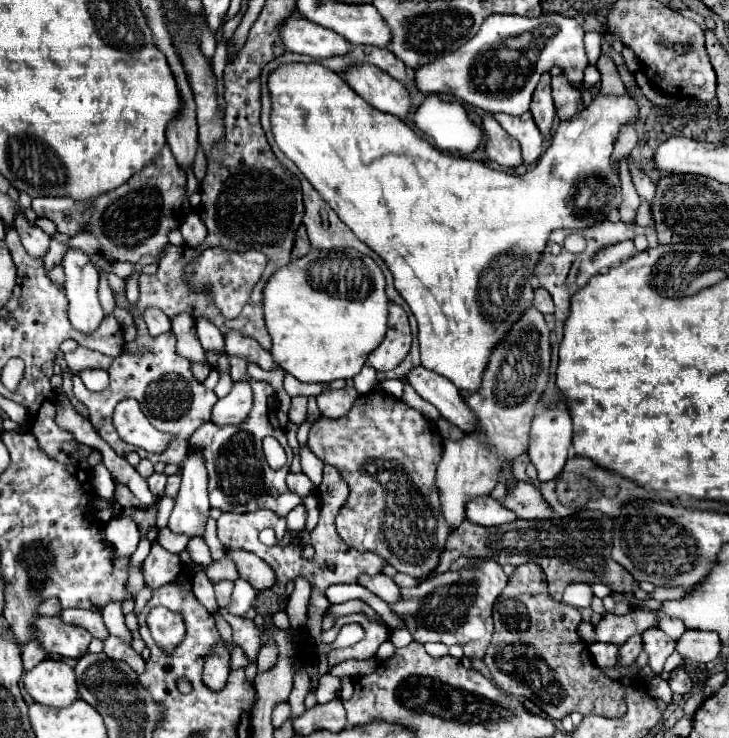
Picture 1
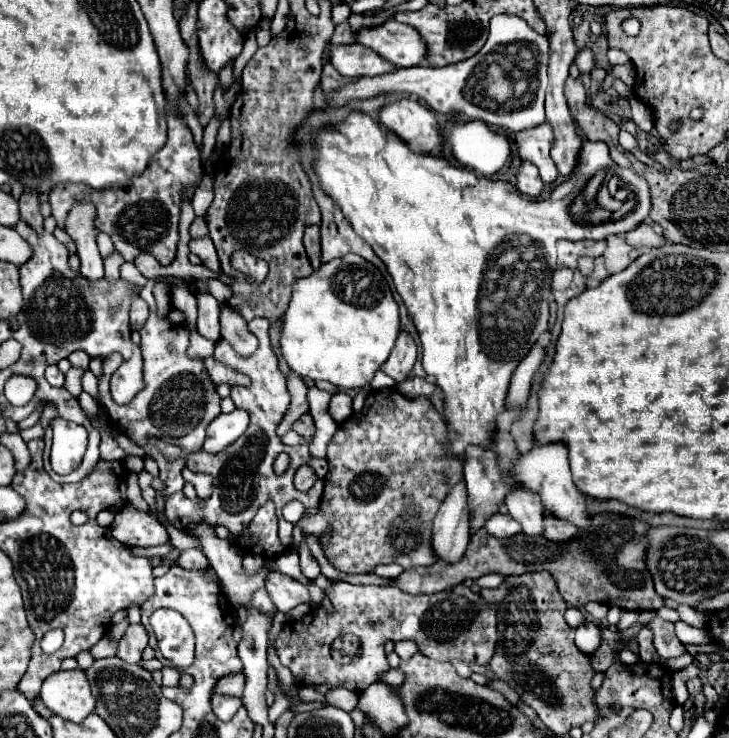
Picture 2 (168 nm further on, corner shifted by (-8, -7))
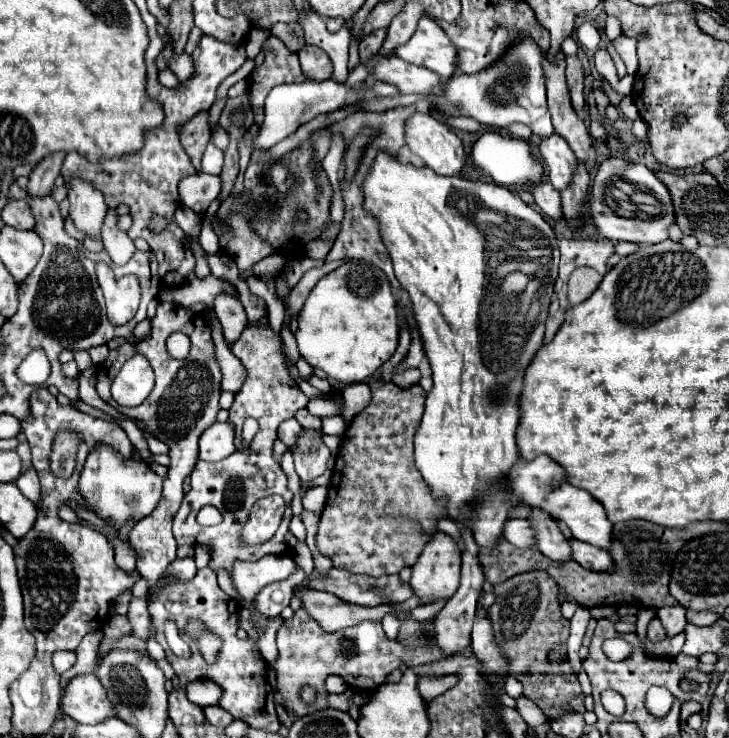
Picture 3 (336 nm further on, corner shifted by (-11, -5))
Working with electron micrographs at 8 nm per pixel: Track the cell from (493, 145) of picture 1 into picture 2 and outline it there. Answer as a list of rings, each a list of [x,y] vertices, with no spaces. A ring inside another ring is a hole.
[[[521,161],[517,167],[517,189],[529,197],[537,197],[543,189],[543,181],[537,175],[537,167],[529,161]]]

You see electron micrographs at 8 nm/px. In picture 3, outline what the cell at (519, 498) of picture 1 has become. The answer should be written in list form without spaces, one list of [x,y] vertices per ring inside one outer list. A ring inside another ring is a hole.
[[[570,539],[570,545],[574,549],[574,561],[578,561],[582,567],[590,571],[606,571],[606,573],[612,573],[616,569],[608,551],[576,539]]]

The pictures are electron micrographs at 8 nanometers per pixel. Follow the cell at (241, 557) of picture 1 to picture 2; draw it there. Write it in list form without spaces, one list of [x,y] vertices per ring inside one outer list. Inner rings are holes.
[[[281,571],[267,573],[267,577],[265,577],[265,589],[267,589],[271,601],[275,603],[275,607],[281,613],[287,613],[295,605],[309,603],[307,589],[299,581],[295,581],[293,577],[289,577],[289,575],[281,573]]]

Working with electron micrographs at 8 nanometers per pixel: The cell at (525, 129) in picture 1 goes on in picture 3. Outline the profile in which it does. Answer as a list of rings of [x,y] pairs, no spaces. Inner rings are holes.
[[[556,133],[546,137],[540,145],[540,155],[548,169],[550,183],[558,191],[564,191],[568,185],[572,185],[572,175],[578,167],[578,159],[564,139],[560,139]]]

